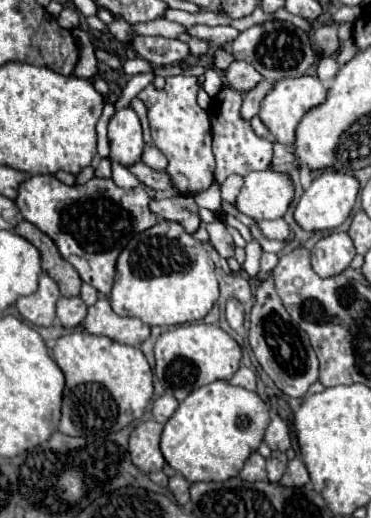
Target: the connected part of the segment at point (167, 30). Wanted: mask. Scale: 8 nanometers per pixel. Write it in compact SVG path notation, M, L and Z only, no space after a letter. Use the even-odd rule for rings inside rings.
M165 17L155 19L155 21L147 21L147 23L137 23L137 25L131 25L131 27L133 27L133 33L135 35L141 35L141 37L149 37L149 35L177 37L177 35L187 33L187 29L183 25L173 23L173 21L167 21Z

